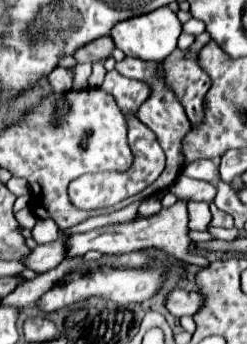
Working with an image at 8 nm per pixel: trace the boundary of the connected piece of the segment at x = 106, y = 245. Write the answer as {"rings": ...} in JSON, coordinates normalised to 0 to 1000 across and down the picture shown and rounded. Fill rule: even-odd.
{"rings":[[[717,584],[700,602],[660,608],[636,625],[611,625],[611,631],[555,631],[555,637],[538,637],[522,648],[433,654],[433,660],[377,666],[377,672],[352,672],[352,677],[287,683],[271,712],[279,712],[271,747],[344,741],[368,724],[393,724],[417,741],[498,741],[498,735],[530,735],[530,730],[628,724],[628,730],[652,730],[668,741],[700,741],[700,747],[725,756],[789,767],[810,779],[846,770],[834,747],[761,733],[765,712],[773,712],[773,689],[765,689],[765,660],[757,660],[757,602],[749,602],[749,584]]]}

